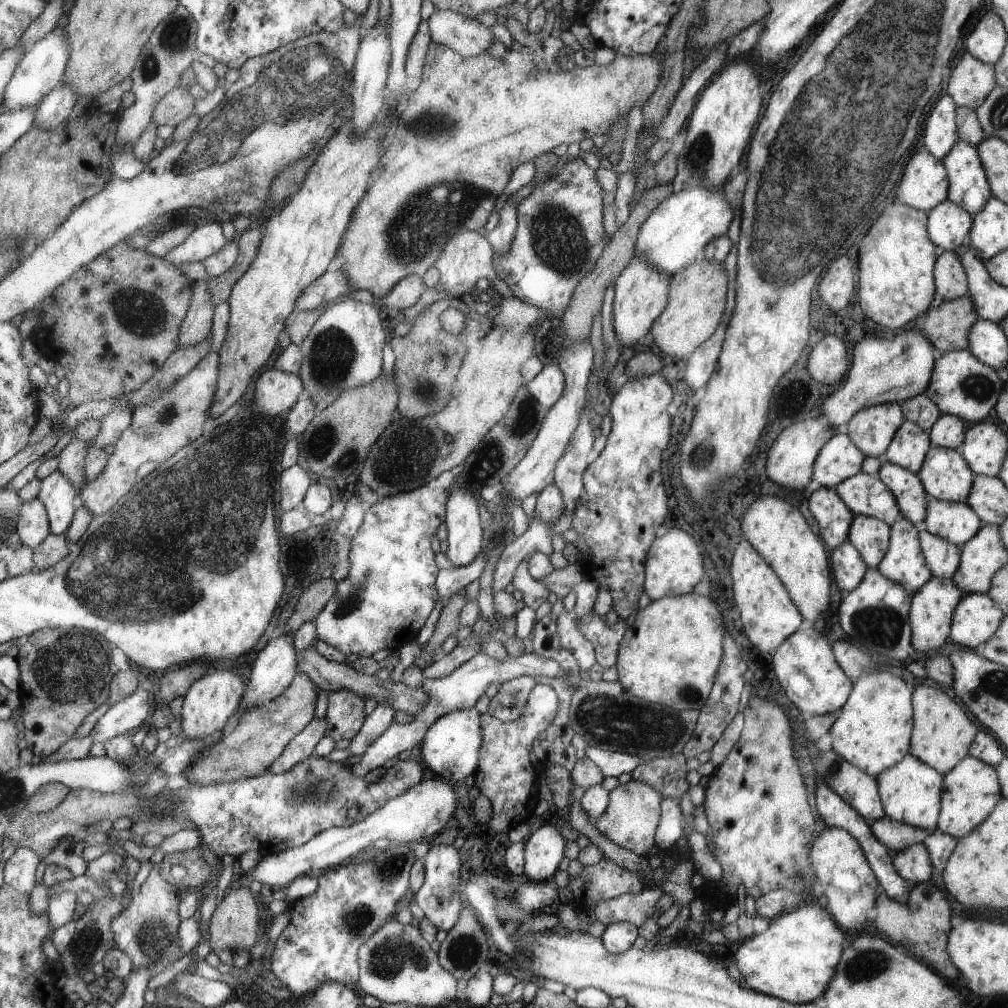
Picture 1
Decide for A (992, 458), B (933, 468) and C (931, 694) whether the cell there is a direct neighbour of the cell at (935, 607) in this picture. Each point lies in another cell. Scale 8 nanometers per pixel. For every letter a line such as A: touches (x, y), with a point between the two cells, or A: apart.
A: apart
B: apart
C: apart

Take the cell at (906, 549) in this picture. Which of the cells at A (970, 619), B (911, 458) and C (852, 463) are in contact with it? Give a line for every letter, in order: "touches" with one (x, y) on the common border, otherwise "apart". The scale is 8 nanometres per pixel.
A: apart
B: apart
C: apart

